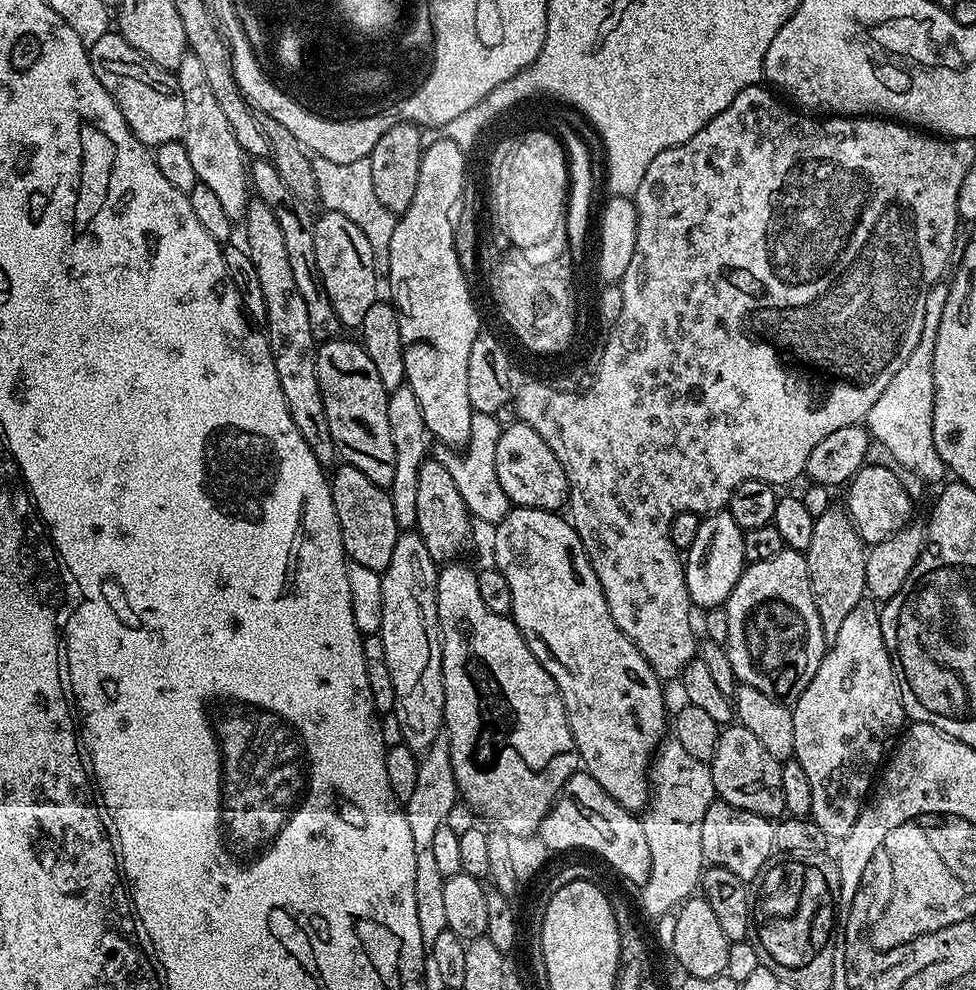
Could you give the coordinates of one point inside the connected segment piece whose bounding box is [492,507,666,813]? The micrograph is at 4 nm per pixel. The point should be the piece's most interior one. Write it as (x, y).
(614, 702)

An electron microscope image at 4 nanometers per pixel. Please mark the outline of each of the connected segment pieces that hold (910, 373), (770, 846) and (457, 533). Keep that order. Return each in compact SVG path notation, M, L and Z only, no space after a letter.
M908 361L894 378L890 378L890 386L882 390L882 398L870 406L866 427L869 437L875 443L877 440L897 460L895 463L901 469L904 467L928 484L939 485L945 479L946 469L934 446L934 366L931 362L918 361Z
M717 798L710 810L706 810L706 818L702 818L702 854L709 865L725 868L738 879L752 882L773 859L775 833L776 829L769 817L750 814Z
M425 458L418 470L418 518L415 531L420 533L422 542L426 542L430 558L437 562L455 561L459 557L456 555L468 544L471 523L468 507L466 502L462 502L462 494L458 494L458 486L454 486L454 478L450 478L450 470L446 470L438 458Z

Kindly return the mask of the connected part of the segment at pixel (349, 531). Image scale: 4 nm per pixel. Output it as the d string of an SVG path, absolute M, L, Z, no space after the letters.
M341 463L336 470L337 472L331 473L330 476L332 505L338 514L338 526L342 534L345 557L353 564L366 566L368 569L382 574L386 570L386 566L390 566L390 558L394 554L394 542L399 538L402 531L394 518L392 497L385 489L379 488L374 482L370 482L370 478L366 478L366 474L362 474L362 470L358 470L354 466Z

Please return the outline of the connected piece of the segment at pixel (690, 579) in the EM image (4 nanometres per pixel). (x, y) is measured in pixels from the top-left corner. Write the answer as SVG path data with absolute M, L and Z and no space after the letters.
M726 510L707 513L701 519L698 535L683 557L684 585L697 609L707 610L727 605L730 594L734 586L738 586L738 578L742 578L746 567L742 550L744 533L744 529L738 526L738 522L734 522L734 518Z

